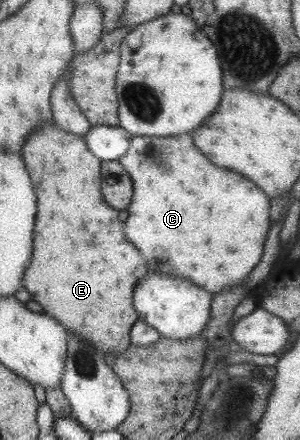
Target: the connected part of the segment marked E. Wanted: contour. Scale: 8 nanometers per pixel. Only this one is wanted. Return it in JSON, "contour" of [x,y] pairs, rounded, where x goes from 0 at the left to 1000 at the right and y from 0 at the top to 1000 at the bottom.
{"contour":[[[180,277],[120,286],[83,314],[63,350],[113,423],[127,473],[107,518],[107,582],[70,632],[87,664],[160,718],[213,741],[227,761],[240,757],[340,800],[410,798],[433,784],[433,739],[460,725],[437,680],[440,650],[447,636],[467,636],[493,614],[463,568],[433,559],[433,548],[420,550],[393,480],[360,473],[337,443],[337,364],[293,341],[277,311],[187,291]]]}

